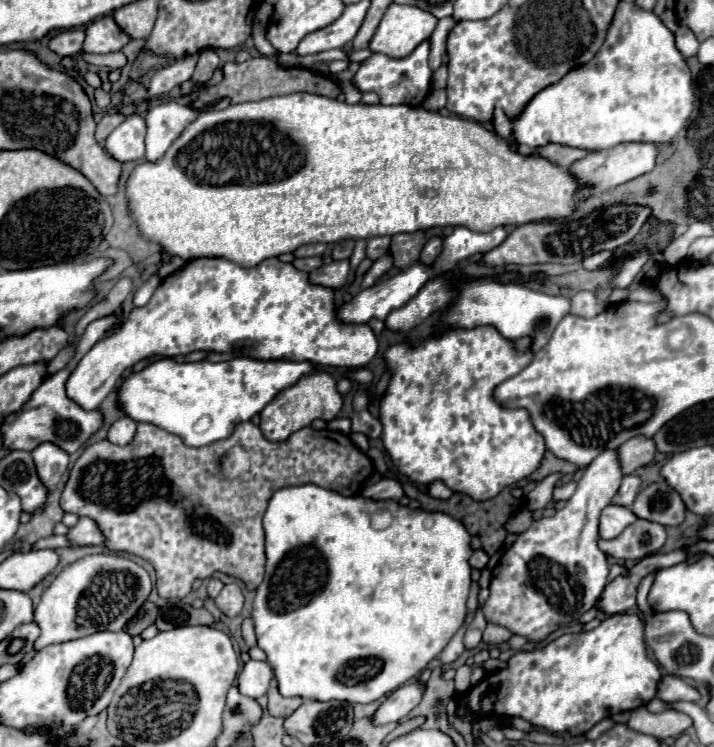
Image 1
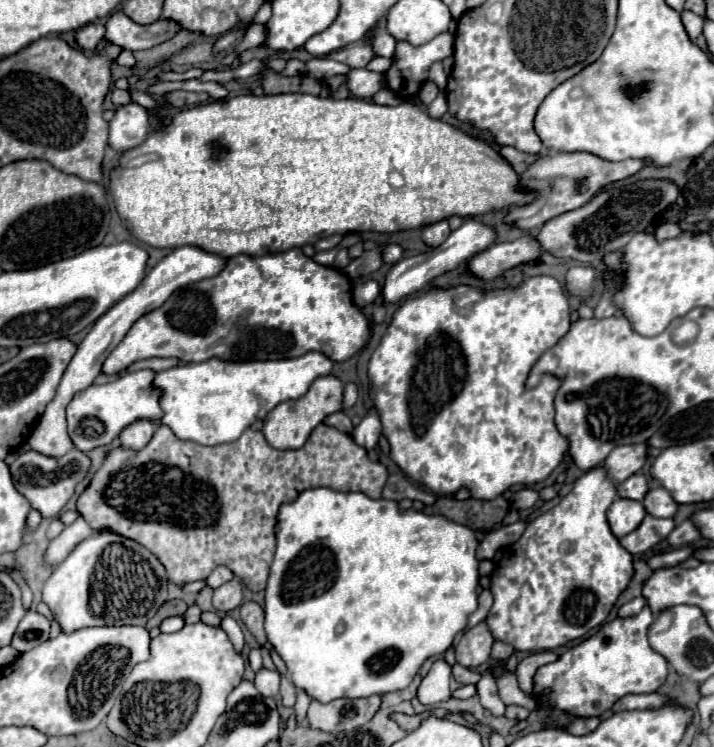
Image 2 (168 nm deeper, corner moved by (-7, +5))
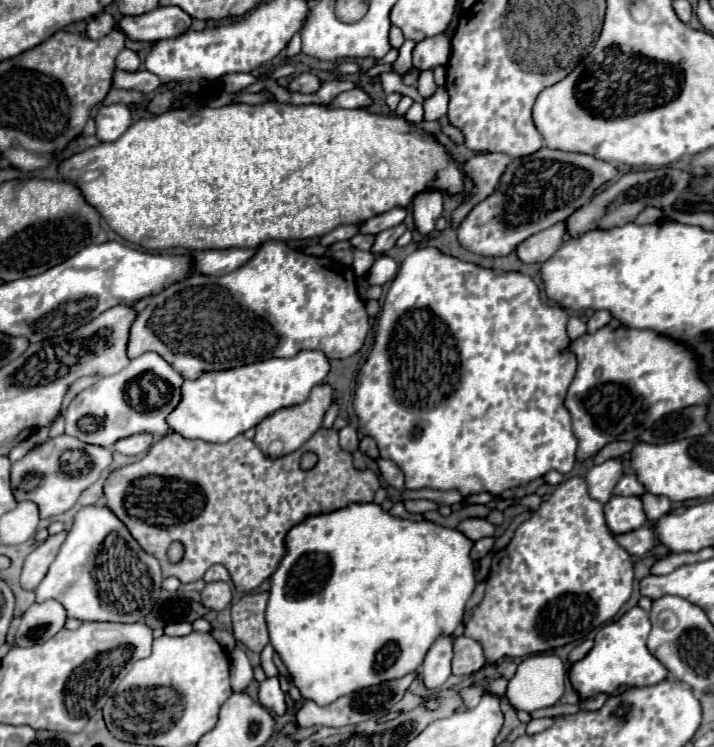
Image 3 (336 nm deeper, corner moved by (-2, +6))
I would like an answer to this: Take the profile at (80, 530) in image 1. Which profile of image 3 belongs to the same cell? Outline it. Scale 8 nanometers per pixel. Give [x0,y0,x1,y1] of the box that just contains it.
[20,531,66,591]

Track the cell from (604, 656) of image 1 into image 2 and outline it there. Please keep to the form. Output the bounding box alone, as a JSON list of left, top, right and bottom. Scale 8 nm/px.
[533,606,667,718]

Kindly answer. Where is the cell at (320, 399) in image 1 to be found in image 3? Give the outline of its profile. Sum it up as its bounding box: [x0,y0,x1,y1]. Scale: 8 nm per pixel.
[254,383,332,455]

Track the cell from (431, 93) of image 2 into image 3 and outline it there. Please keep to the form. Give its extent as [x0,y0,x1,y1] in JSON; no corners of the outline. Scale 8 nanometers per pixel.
[405,102,424,125]

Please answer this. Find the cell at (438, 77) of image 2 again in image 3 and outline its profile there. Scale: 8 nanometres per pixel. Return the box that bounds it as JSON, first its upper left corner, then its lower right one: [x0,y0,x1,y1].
[416,71,436,99]

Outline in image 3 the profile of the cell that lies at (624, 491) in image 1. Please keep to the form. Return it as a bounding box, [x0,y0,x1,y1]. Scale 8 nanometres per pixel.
[614,475,644,495]

